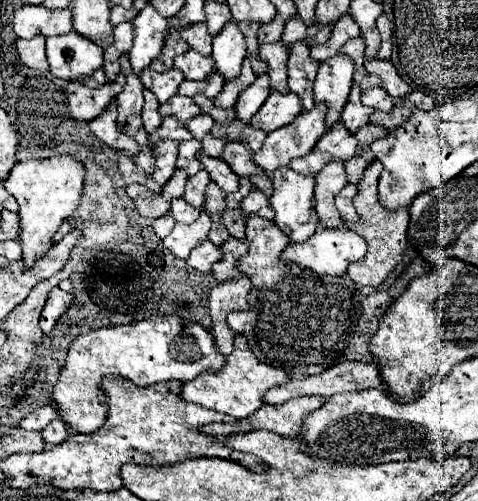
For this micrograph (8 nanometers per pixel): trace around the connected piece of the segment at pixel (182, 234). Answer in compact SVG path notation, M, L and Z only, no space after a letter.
M201 208L201 214L195 222L191 224L181 224L177 222L175 228L171 230L169 236L163 238L163 244L177 256L187 260L191 250L201 244L203 238L207 238L207 232L211 228L211 216Z

